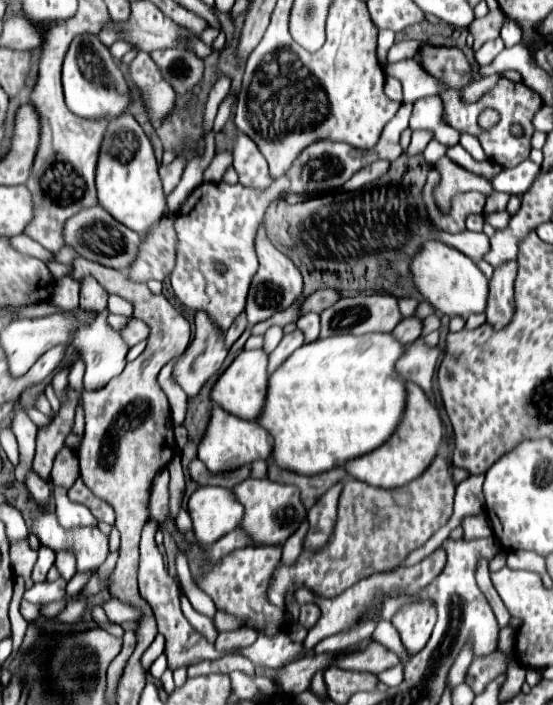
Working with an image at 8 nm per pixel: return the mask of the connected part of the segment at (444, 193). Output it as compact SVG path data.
M442 157L436 163L436 167L440 169L440 175L444 179L444 189L434 189L434 199L436 199L436 205L442 213L446 213L450 209L450 203L458 193L480 191L484 195L490 195L494 191L492 185L484 177L478 177L478 175L462 169L454 161L450 161L448 157Z

